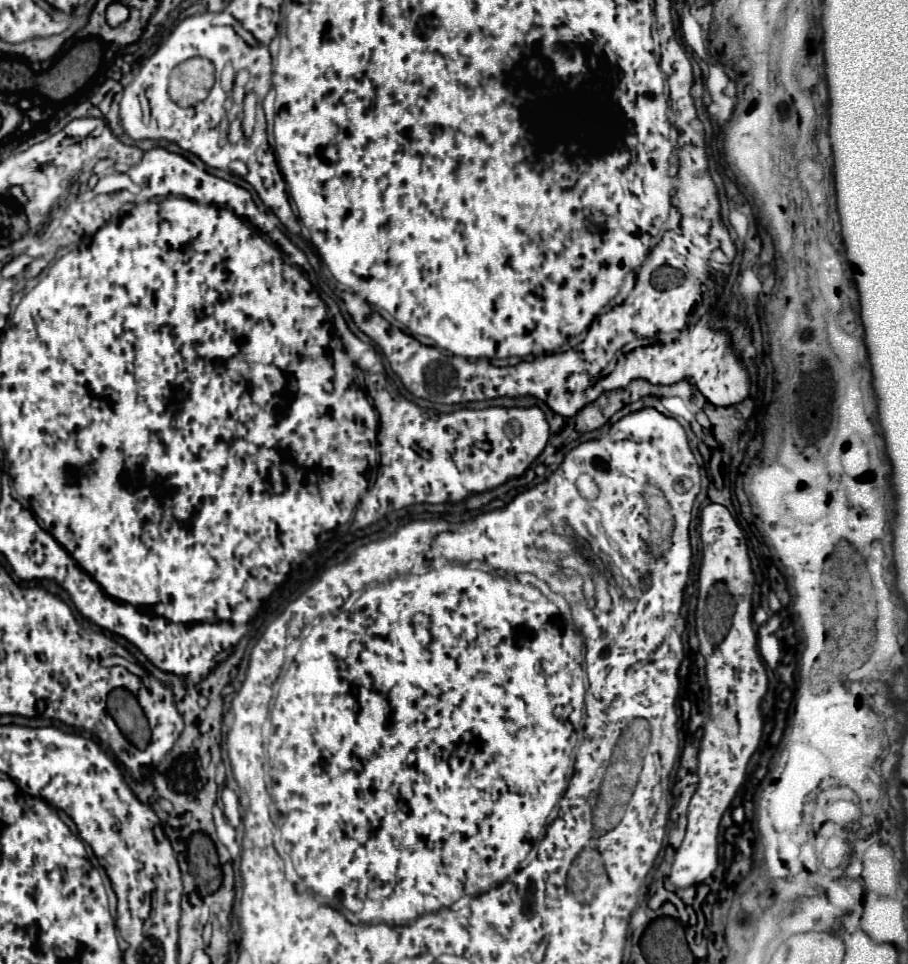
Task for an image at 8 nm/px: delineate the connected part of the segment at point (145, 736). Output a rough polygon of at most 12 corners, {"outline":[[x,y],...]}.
{"outline":[[111,691],[107,711],[129,743],[145,749],[149,723],[133,693]]}

